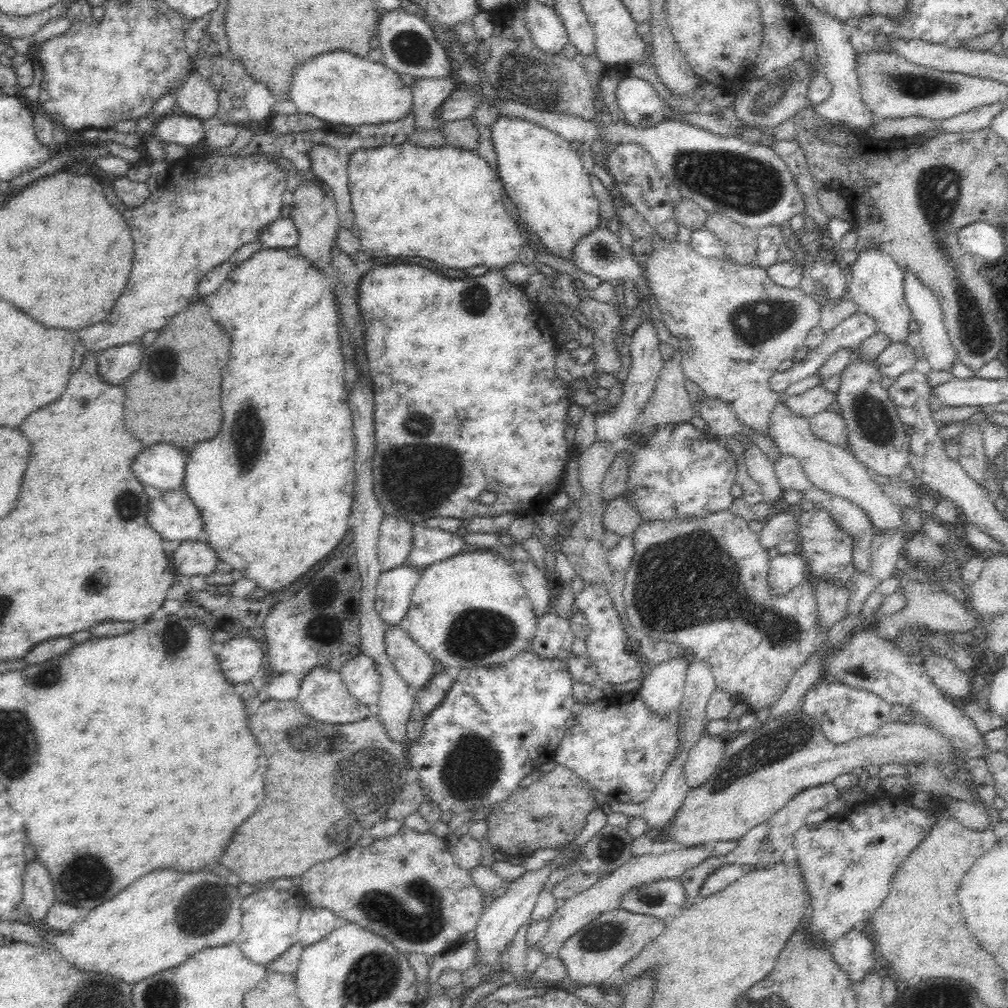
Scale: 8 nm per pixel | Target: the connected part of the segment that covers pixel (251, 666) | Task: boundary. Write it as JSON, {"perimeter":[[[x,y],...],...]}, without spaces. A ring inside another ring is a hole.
{"perimeter":[[[234,636],[217,652],[222,674],[233,684],[248,683],[260,670],[264,650],[252,636]]]}

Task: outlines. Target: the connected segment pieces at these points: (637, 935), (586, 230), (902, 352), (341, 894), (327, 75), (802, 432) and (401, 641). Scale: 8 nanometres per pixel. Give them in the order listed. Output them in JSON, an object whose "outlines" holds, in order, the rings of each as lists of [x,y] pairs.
{"outlines":[[[[620,908],[599,914],[572,934],[564,942],[564,946],[555,953],[555,956],[562,959],[566,965],[567,985],[601,986],[608,982],[616,970],[620,970],[630,959],[638,956],[645,946],[664,932],[664,924],[667,921]]],[[[498,116],[498,120],[490,126],[490,129],[497,155],[499,181],[503,184],[510,200],[516,204],[520,218],[530,232],[538,236],[548,253],[556,254],[564,260],[572,260],[574,244],[582,236],[594,232],[602,223],[602,218],[598,212],[599,202],[589,179],[589,163],[584,161],[575,144],[571,144],[555,132],[542,128],[533,122],[521,118]]],[[[891,343],[873,360],[873,363],[882,377],[896,378],[915,368],[917,352],[918,349],[911,348],[906,343]]],[[[403,826],[396,834],[387,836],[386,838],[376,839],[370,845],[354,846],[354,848],[348,848],[346,851],[340,853],[336,858],[328,860],[328,862],[320,862],[320,864],[314,864],[308,872],[301,875],[301,893],[305,897],[309,906],[324,908],[331,910],[341,922],[353,922],[360,924],[362,928],[368,928],[370,931],[376,932],[378,935],[382,935],[384,939],[392,943],[398,951],[402,954],[410,954],[417,952],[425,954],[428,957],[433,957],[435,954],[443,953],[450,948],[453,948],[461,941],[463,941],[467,932],[474,930],[482,912],[484,912],[484,893],[472,879],[471,870],[464,869],[458,866],[458,863],[454,862],[453,851],[449,847],[445,837],[438,837],[434,835],[430,830],[425,832],[419,832],[415,829]]],[[[344,50],[326,52],[302,64],[294,74],[294,82],[290,84],[288,100],[294,102],[297,107],[296,112],[311,114],[332,125],[384,124],[384,122],[402,120],[413,112],[412,89],[404,85],[400,75],[387,68],[383,62],[371,62],[366,58],[354,56],[350,52],[344,52]]],[[[782,397],[770,414],[767,430],[781,454],[798,460],[807,480],[816,488],[828,491],[836,497],[846,498],[856,506],[862,507],[870,517],[876,532],[889,531],[903,524],[901,508],[880,490],[879,484],[872,480],[872,473],[847,448],[816,437],[810,429],[809,418],[795,416]]],[[[400,625],[387,627],[385,649],[397,673],[409,687],[424,687],[436,672],[434,660]]]]}

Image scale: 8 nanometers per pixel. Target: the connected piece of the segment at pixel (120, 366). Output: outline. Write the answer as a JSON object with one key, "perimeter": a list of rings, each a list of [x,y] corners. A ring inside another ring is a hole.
{"perimeter":[[[140,341],[112,346],[97,356],[99,378],[106,384],[118,386],[124,382],[124,378],[138,370],[140,360],[142,360]]]}

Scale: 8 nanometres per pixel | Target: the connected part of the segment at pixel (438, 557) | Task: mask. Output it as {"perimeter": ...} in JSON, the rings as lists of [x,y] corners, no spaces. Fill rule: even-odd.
{"perimeter":[[[413,523],[413,549],[407,562],[414,568],[423,568],[460,554],[466,548],[463,536],[453,530],[438,530],[424,523]]]}

